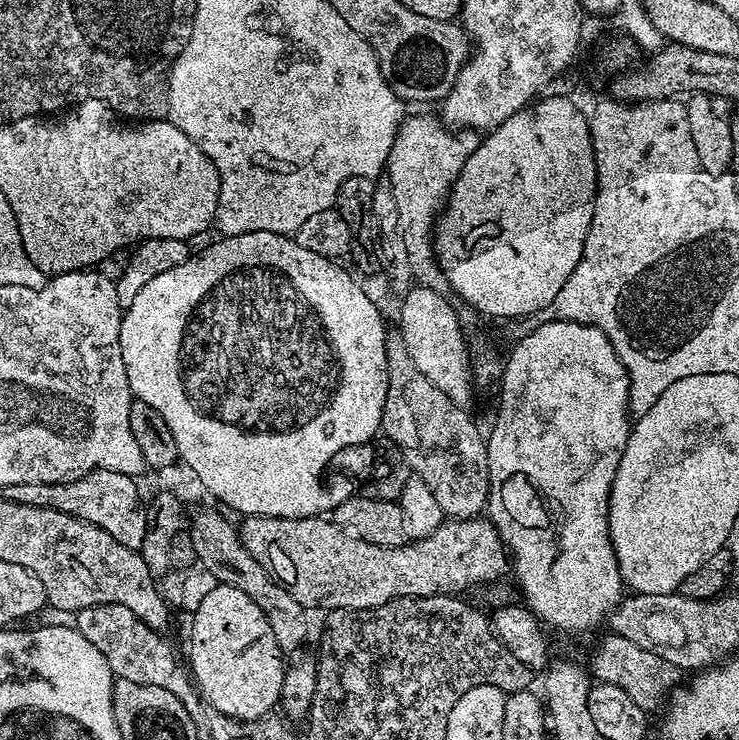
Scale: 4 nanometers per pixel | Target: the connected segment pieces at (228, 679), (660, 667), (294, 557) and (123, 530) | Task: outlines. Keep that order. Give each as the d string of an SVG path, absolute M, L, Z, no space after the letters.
M217 583L216 588L210 590L209 596L202 601L202 606L198 606L198 610L191 613L190 620L192 645L188 648L189 661L187 660L190 676L192 672L197 686L212 703L211 707L239 720L258 720L269 715L275 709L272 707L281 703L280 691L284 685L286 660L274 638L274 630L270 630L270 622L266 622L266 614L262 614L254 598L234 586Z
M613 632L607 635L595 646L588 661L589 673L599 682L622 686L632 698L634 704L645 714L653 714L659 707L663 707L664 699L679 687L683 671L667 662L664 658L635 645L628 638L623 638Z
M244 516L238 524L238 531L242 542L250 554L254 554L254 558L267 567L268 571L288 589L289 594L295 598L299 604L303 604L305 609L324 608L323 610L331 610L333 608L373 608L374 606L382 606L386 602L390 602L394 598L402 598L403 596L438 596L441 594L460 594L463 588L472 588L475 584L487 582L496 582L504 575L510 572L510 553L503 538L500 537L500 531L487 518L473 518L471 520L453 520L445 519L444 523L438 526L438 530L434 530L429 536L409 539L404 545L398 545L396 548L387 548L386 546L374 546L370 542L362 542L358 538L348 536L331 519L324 516L307 516L306 518L274 518L273 516Z
M95 468L92 472L77 475L58 484L30 484L27 485L26 492L29 492L31 503L40 508L53 508L59 512L65 512L71 516L77 516L79 520L90 522L102 530L106 530L115 536L122 546L127 548L139 549L144 541L144 535L148 529L148 514L145 501L140 501L140 492L136 489L137 481L126 474L118 474L118 470L102 470Z

